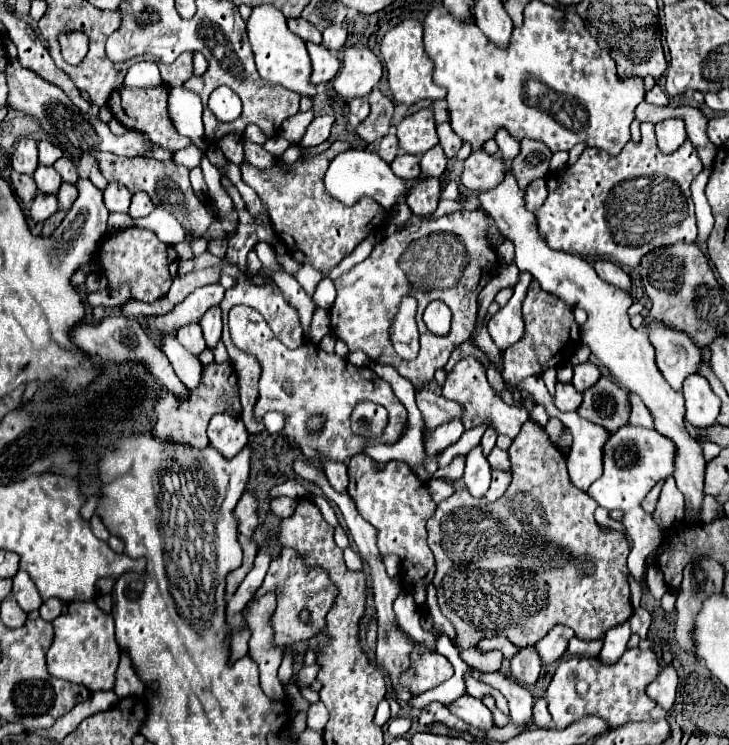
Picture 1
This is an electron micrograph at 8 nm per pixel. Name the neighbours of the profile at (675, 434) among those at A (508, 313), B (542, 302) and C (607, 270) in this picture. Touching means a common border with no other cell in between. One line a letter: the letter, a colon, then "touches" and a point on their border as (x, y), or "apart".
A: touches (528, 272)
B: touches (552, 293)
C: touches (609, 282)

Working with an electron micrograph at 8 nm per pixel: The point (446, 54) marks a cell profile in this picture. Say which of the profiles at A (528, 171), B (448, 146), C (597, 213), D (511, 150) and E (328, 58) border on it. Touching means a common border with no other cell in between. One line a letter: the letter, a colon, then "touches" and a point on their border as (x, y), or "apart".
A: touches (539, 141)
B: touches (454, 131)
C: touches (607, 152)
D: touches (507, 131)
E: apart

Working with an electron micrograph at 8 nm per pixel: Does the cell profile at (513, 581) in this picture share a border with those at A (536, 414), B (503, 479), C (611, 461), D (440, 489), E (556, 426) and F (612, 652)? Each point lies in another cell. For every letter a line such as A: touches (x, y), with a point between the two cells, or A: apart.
A: touches (537, 423)
B: touches (502, 495)
C: touches (592, 499)
D: touches (446, 497)
E: touches (550, 439)
F: touches (614, 627)

